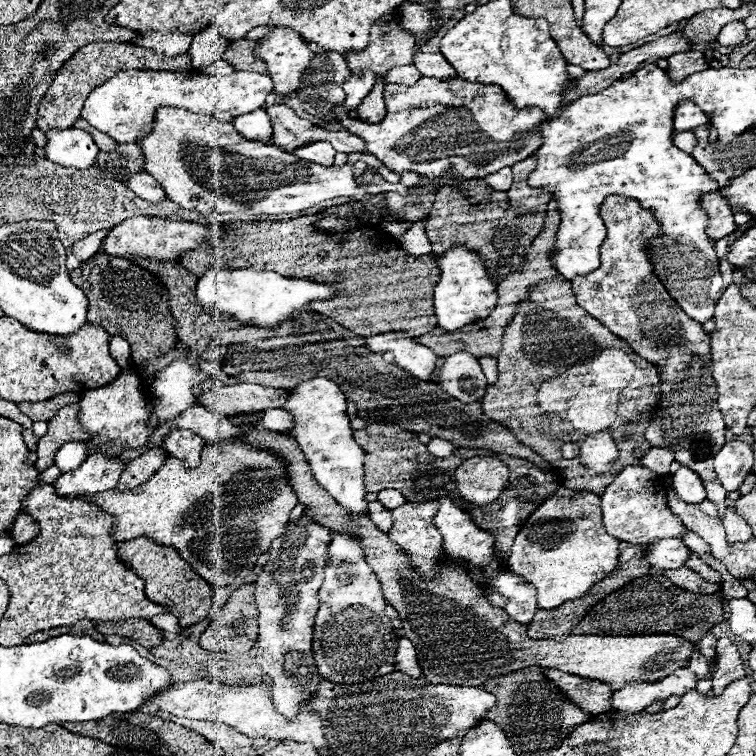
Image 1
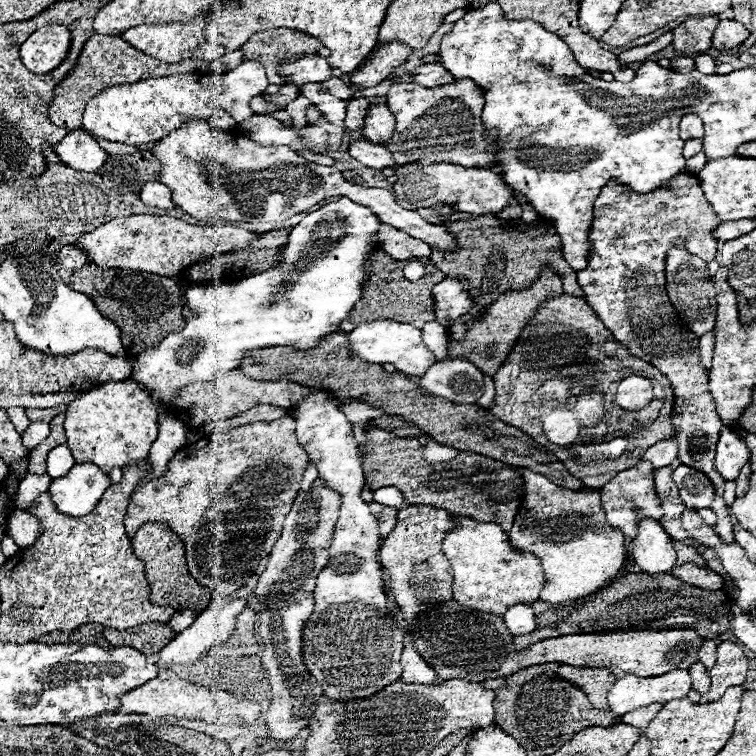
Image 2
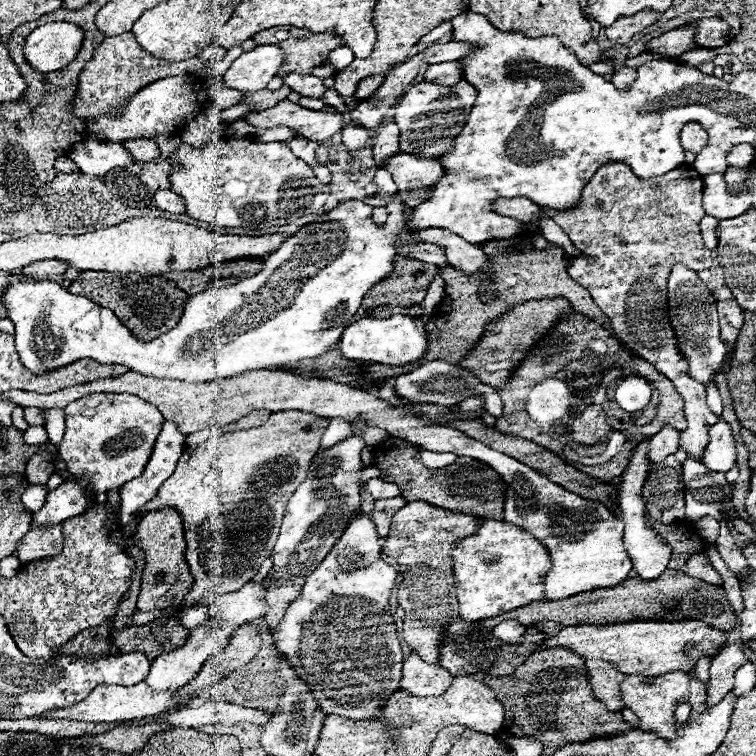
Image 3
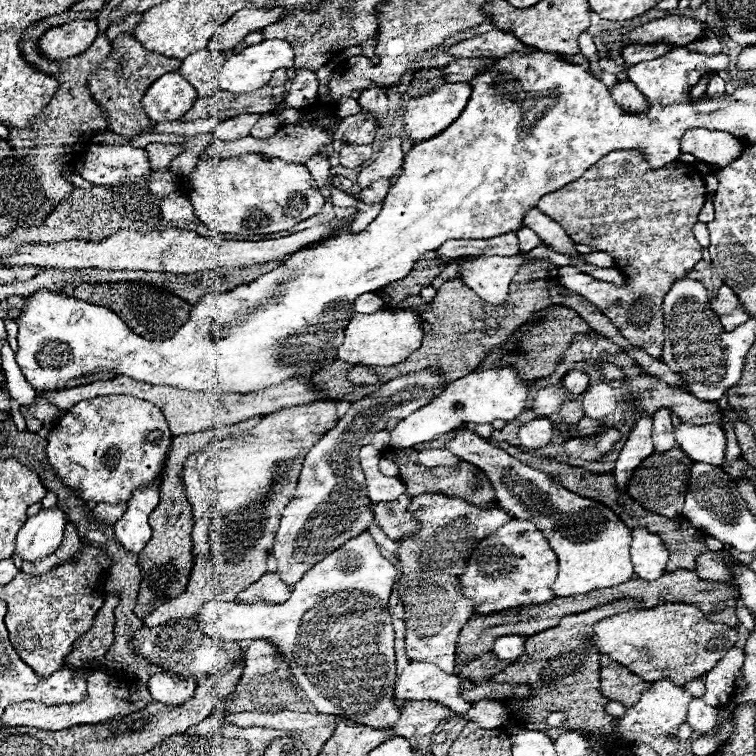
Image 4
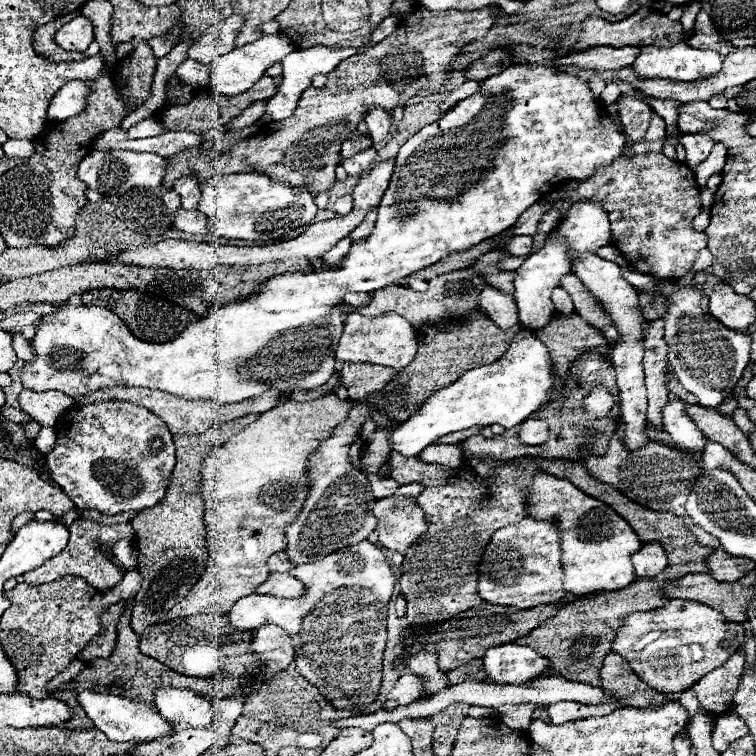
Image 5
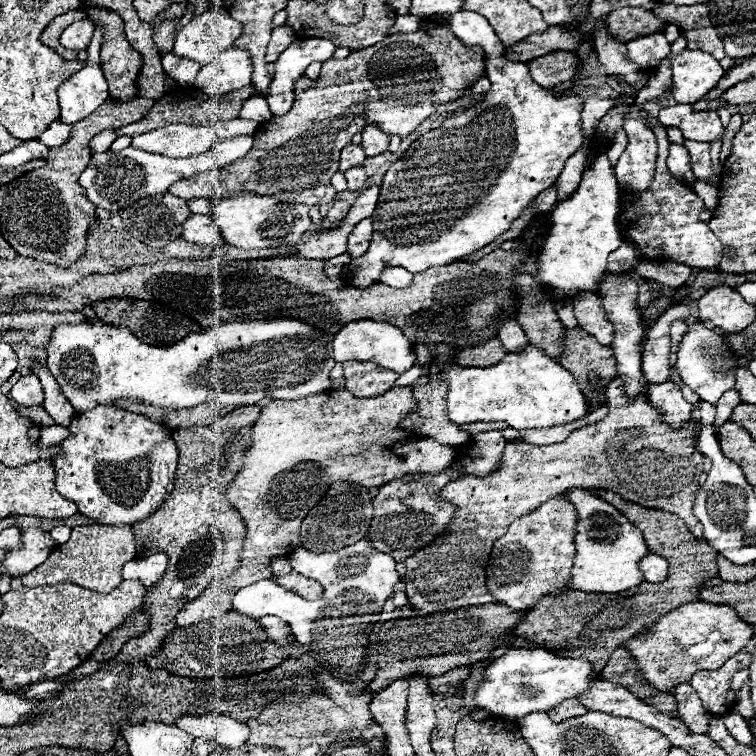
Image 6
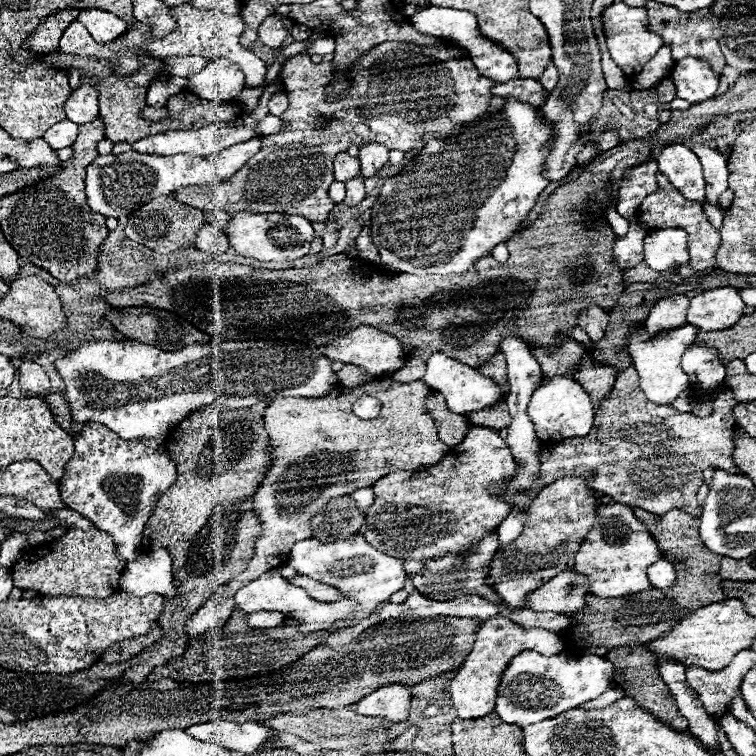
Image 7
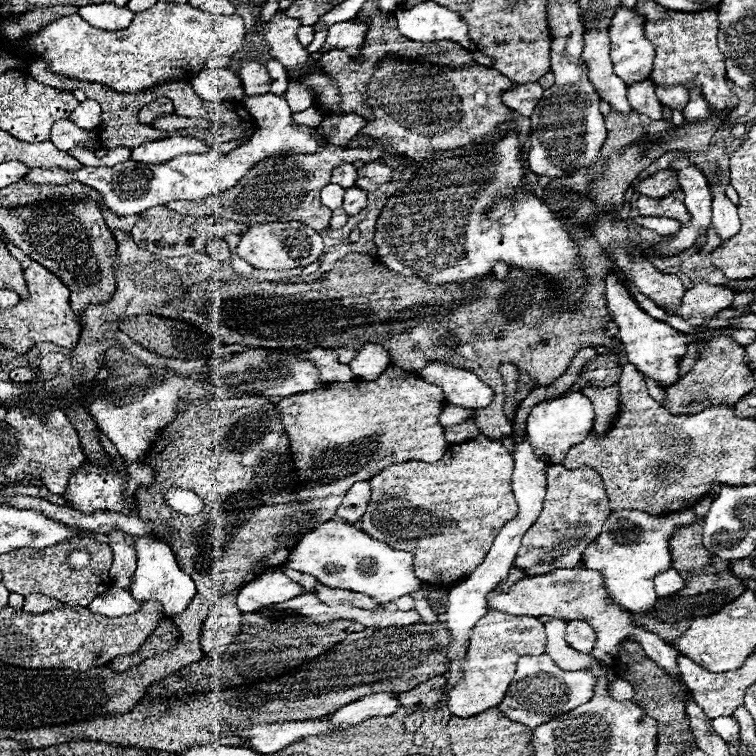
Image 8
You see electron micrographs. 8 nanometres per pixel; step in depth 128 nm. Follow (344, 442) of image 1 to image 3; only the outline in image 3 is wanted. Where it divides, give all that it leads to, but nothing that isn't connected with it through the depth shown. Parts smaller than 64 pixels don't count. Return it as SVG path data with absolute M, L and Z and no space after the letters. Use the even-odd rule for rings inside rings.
M356 514L356 518L348 522L336 546L310 574L308 582L304 584L302 596L290 604L284 620L272 632L272 638L276 642L274 646L288 658L296 674L310 686L320 708L326 714L338 714L354 720L378 716L380 706L400 688L398 682L402 674L400 640L388 606L396 570L394 566L382 562L378 538L380 536L376 532L376 524L370 520L370 516Z

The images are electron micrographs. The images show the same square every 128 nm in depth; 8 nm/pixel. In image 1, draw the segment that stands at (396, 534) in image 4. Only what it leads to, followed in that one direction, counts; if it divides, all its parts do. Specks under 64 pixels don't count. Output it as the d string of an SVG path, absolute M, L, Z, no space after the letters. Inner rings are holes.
M370 502L368 504L368 512L370 512L370 518L374 520L374 524L382 530L382 532L388 532L392 528L392 514L390 510L386 510L380 502Z

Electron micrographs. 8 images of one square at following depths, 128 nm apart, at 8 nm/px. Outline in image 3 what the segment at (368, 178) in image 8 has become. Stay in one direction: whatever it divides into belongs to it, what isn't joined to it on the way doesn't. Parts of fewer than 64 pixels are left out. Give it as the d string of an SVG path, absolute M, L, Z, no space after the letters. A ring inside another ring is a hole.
M376 74L374 78L364 78L364 82L360 82L360 86L356 90L356 98L360 98L360 100L370 98L382 82L384 82L384 74Z

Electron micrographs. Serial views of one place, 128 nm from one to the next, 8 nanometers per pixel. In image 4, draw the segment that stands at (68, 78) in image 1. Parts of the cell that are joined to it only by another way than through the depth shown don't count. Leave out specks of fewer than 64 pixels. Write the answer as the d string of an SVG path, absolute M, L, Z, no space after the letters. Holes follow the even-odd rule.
M130 14L126 20L109 25L106 36L112 40L112 52L108 54L108 58L104 58L104 62L100 62L96 66L94 74L88 78L88 90L90 90L92 98L106 112L108 129L128 136L128 138L138 136L144 128L150 126L150 120L144 116L141 104L146 90L162 74L178 70L182 64L181 60L166 58L156 52L146 50L134 36L130 36L134 32L134 26L138 20L140 20L140 14ZM116 36L120 36L120 38L116 38Z

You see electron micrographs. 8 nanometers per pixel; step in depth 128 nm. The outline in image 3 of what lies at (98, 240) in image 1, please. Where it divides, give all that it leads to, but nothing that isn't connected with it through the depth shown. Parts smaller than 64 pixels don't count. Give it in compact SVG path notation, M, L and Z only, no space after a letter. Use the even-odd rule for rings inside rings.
M44 260L44 262L32 262L30 266L22 268L16 276L30 276L30 278L54 278L58 274L64 274L68 270L68 264L56 262L56 260Z

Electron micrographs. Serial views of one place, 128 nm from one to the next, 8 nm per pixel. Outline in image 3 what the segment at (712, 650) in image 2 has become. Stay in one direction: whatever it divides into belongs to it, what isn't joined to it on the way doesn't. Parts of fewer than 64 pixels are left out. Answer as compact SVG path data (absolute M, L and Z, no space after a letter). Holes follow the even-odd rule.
M704 656L704 658L700 658L698 662L696 662L696 668L692 670L692 674L696 674L702 682L708 682L710 678L708 678L708 670L710 670L710 656Z

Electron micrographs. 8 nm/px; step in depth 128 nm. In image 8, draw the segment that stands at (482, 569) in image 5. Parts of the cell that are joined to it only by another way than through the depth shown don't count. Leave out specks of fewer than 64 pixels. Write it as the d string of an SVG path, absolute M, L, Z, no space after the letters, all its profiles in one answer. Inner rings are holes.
M548 466L546 470L548 486L544 496L544 506L534 522L534 526L524 534L522 546L514 558L514 568L528 574L548 574L548 570L558 568L578 568L582 552L600 534L608 514L610 504L604 494L602 478L590 466L580 466L576 470L566 470L564 466Z

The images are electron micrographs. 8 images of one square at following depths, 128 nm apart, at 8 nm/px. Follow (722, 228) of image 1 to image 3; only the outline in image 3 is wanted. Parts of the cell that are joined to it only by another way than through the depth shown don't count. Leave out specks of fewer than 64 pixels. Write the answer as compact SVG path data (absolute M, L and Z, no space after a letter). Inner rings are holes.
M612 162L612 164L608 164L608 166L602 166L596 174L594 174L594 178L584 186L584 194L582 194L582 198L580 198L580 204L578 204L578 208L574 208L574 210L568 210L568 212L556 212L556 210L544 210L568 236L570 236L570 240L572 240L572 244L574 244L574 248L582 254L582 256L578 256L576 260L574 260L574 264L572 266L568 266L568 274L578 282L578 284L582 284L588 292L590 292L590 296L594 298L594 302L598 304L598 308L608 316L608 320L610 320L610 324L612 324L612 330L616 332L616 336L634 352L634 354L638 354L640 358L644 358L646 362L650 362L650 364L654 364L656 366L656 370L658 372L662 372L664 376L668 376L674 384L676 384L676 390L684 396L684 416L686 416L686 422L688 422L688 426L686 426L686 430L682 430L680 432L680 448L690 456L690 458L696 458L696 460L700 460L700 454L704 454L704 446L708 446L708 430L716 424L716 422L720 422L720 418L708 408L708 404L706 404L706 390L704 390L704 386L700 384L700 382L696 382L694 378L690 378L690 374L688 374L688 360L684 358L684 354L680 352L680 348L678 348L678 340L674 338L676 334L674 334L674 330L672 330L672 326L670 326L670 320L668 320L668 312L666 312L666 306L668 306L668 302L666 302L666 292L668 292L668 288L666 288L666 282L668 282L668 276L670 276L670 270L672 270L672 266L674 264L686 264L688 268L692 268L692 270L696 270L696 272L700 272L700 270L706 270L706 268L710 268L712 266L712 250L708 250L706 246L704 246L704 240L702 240L702 236L700 236L700 228L698 228L698 224L700 224L700 220L706 216L704 214L704 208L702 208L702 176L692 168L692 166L680 166L680 168L676 168L676 170L672 170L672 172L668 172L668 174L664 174L664 176L658 176L658 178L648 178L648 180L640 180L640 178L636 178L634 174L632 174L632 170L626 166L626 164L622 164L622 162ZM724 518L720 520L720 534L716 540L716 548L732 572L740 574L748 568L748 562L742 554L742 548L738 546L738 542L736 542L736 538L734 538L734 534L732 534L732 530Z

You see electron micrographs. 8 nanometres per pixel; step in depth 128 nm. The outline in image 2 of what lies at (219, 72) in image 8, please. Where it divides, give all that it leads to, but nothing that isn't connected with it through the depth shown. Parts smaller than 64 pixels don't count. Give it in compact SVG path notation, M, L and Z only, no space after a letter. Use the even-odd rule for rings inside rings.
M242 62L240 66L224 74L211 72L210 64L206 72L162 76L132 84L110 86L86 104L82 124L84 130L90 130L104 140L142 146L164 138L168 130L176 130L188 116L208 118L216 110L226 110L236 122L242 122L254 114L250 108L250 100L254 96L260 96L266 88L268 78L260 62Z

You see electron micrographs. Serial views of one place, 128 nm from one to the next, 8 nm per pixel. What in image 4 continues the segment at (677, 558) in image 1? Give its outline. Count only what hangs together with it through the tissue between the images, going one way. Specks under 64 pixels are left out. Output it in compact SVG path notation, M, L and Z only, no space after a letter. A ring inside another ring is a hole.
M638 416L636 420L636 428L630 432L624 448L620 450L620 456L616 460L616 468L614 468L614 478L616 478L616 486L622 490L622 494L626 494L628 482L636 470L636 466L648 458L648 454L654 452L652 446L652 418L648 416ZM634 528L632 532L632 564L634 572L642 580L656 580L664 574L668 562L668 548L664 542L644 528Z

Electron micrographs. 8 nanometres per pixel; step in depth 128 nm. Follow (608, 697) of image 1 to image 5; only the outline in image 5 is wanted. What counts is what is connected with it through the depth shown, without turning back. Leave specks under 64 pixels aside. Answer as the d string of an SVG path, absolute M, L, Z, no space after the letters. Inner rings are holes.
M610 652L604 658L602 670L600 670L602 688L610 694L614 694L624 706L662 706L666 702L666 694L650 688L646 682L642 682L628 662L624 662L622 656Z

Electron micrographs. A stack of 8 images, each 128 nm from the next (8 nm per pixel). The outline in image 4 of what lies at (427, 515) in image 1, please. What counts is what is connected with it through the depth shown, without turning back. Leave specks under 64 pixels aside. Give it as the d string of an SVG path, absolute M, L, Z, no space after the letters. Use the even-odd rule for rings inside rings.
M420 494L412 498L408 510L420 522L416 534L398 540L396 558L400 564L398 596L406 610L406 654L410 660L432 662L452 674L454 650L460 628L474 612L472 602L460 592L460 572L476 544L512 520L504 510L480 510L466 500L444 494Z

